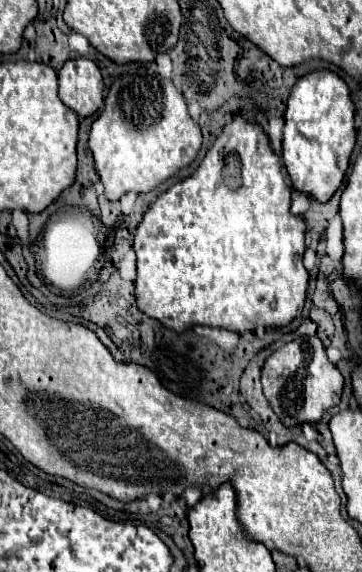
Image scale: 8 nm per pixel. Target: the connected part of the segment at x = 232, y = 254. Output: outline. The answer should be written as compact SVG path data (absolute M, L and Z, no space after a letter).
M235 113L233 119L221 129L221 135L215 139L213 147L207 151L201 165L185 177L181 183L175 183L167 191L159 193L155 203L147 209L143 215L143 221L139 223L135 231L135 253L137 253L137 279L135 279L135 297L141 311L145 311L149 317L159 319L165 327L181 333L187 327L193 325L209 325L209 327L223 327L231 331L253 331L257 325L287 325L291 319L301 315L305 293L309 285L309 273L303 267L303 253L305 253L305 219L291 213L291 187L287 185L285 175L281 173L281 161L275 155L269 137L265 135L263 127L257 121L247 121L243 113Z

